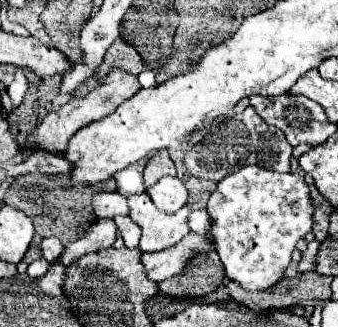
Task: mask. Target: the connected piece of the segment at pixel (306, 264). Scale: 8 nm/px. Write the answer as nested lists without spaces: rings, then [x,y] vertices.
[[[313,240],[308,243],[306,251],[302,254],[301,260],[298,261],[298,271],[315,271],[316,267],[316,255],[320,248],[320,242]]]

